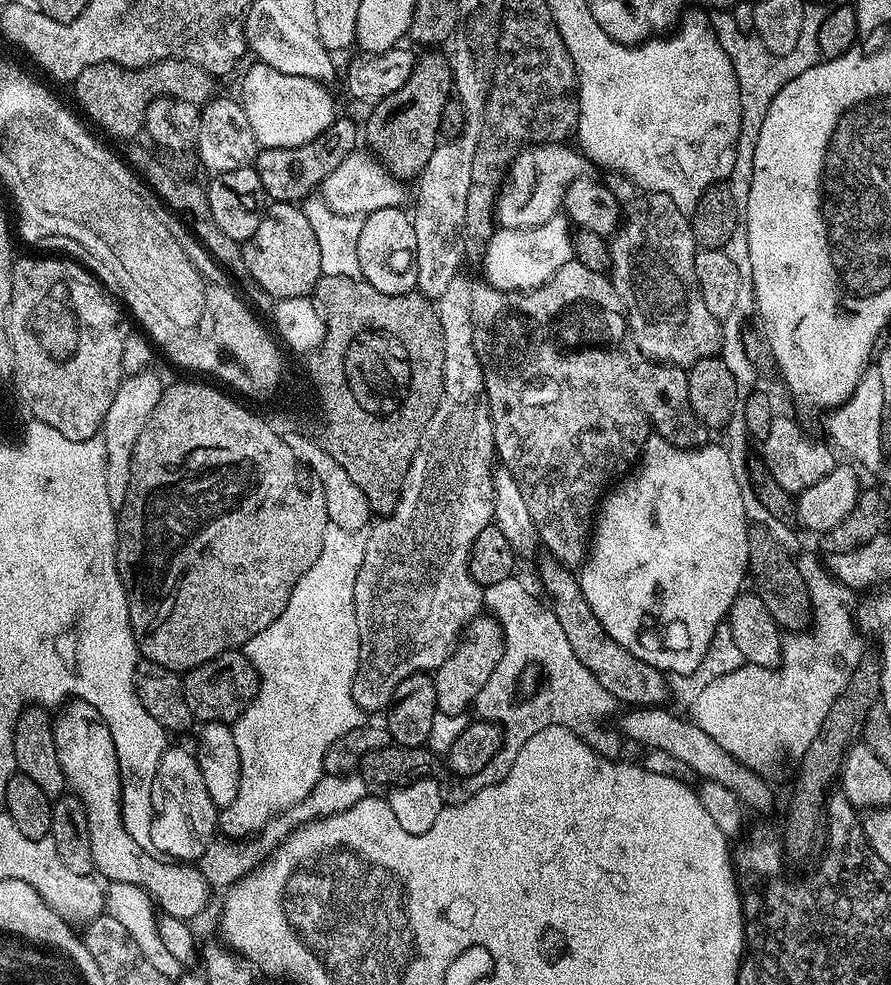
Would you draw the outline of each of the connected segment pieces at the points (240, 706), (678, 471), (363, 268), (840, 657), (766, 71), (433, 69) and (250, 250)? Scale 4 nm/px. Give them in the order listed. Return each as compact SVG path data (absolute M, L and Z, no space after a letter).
M243 650L223 652L197 668L183 673L186 706L197 721L233 725L258 694L260 679Z
M653 434L640 449L639 464L640 469L637 472L629 471L603 497L598 508L598 515L594 520L594 539L591 541L586 559L579 569L578 579L582 586L582 594L586 598L586 602L590 604L590 610L594 610L598 622L602 622L602 626L606 626L606 634L610 634L610 638L614 638L614 642L618 642L618 646L630 650L630 654L634 654L634 658L642 658L642 662L659 668L665 674L683 678L691 676L693 672L699 670L702 658L706 658L710 638L714 638L718 626L725 623L730 606L745 587L748 572L750 521L746 514L746 506L742 506L742 493L738 491L738 482L734 478L734 466L730 462L730 454L723 443L709 442L703 448L680 448L676 444L671 444L666 438Z
M403 207L374 210L363 217L364 225L362 234L358 234L358 250L356 257L360 263L360 275L368 281L374 290L382 290L382 294L402 294L416 288L416 251L413 217L408 212L404 213Z
M816 556L799 557L798 563L802 578L810 590L812 621L816 632L805 630L799 634L785 635L780 645L778 668L763 668L746 662L738 670L730 670L730 674L714 678L714 682L691 697L690 716L696 725L710 734L714 742L720 743L734 759L761 774L767 773L767 768L782 763L784 755L799 758L810 750L810 742L814 742L818 730L822 730L822 722L830 706L834 706L834 698L846 690L846 682L850 682L850 674L854 674L854 666L858 666L862 655L860 636L852 629L853 589L829 574Z
M805 3L802 18L802 34L798 34L798 46L790 50L790 54L774 54L766 50L766 46L755 34L746 34L738 30L731 11L716 10L711 13L710 23L718 42L722 42L722 50L730 54L730 66L734 66L734 74L738 78L740 91L740 137L736 143L736 161L730 177L730 187L734 194L734 202L743 210L750 198L750 184L754 174L754 148L758 146L758 130L762 130L762 122L766 118L766 110L770 110L770 102L782 90L786 82L798 78L806 70L810 70L822 57L818 50L818 28L826 18L828 8L825 5Z
M434 50L417 57L414 70L401 89L387 95L382 102L371 105L368 125L363 125L362 132L368 135L367 147L373 156L384 165L398 181L408 182L419 177L423 168L434 154L441 139L440 119L446 102L452 98L451 61Z
M269 203L264 209L262 222L258 222L258 230L254 230L252 237L243 241L242 247L253 285L269 292L272 298L285 300L307 296L320 281L322 254L318 254L318 238L314 238L310 218L306 218L299 203Z

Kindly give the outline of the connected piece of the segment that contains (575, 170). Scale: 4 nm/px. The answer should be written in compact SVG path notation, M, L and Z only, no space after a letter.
M561 143L527 145L513 155L505 184L494 201L494 214L501 227L531 229L550 221L559 213L566 189L575 180L585 177L587 168L590 168L589 161L568 146Z

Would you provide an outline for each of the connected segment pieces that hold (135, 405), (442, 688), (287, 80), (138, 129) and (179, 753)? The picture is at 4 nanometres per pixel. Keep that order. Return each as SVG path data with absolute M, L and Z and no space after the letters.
M152 370L139 372L124 379L104 419L102 435L106 446L106 494L110 494L113 506L124 503L126 490L130 486L130 462L134 454L134 442L138 442L138 434L142 434L142 426L146 426L150 410L158 406L158 398L164 393L165 385L160 384L154 373Z
M481 614L470 621L460 637L452 656L434 673L434 690L436 691L436 706L439 711L446 714L467 713L473 707L478 698L478 690L486 686L490 674L494 674L494 666L498 666L500 655L504 652L504 630L497 618L491 614Z
M252 62L248 69L245 67L244 81L240 84L238 100L245 111L252 132L263 148L281 148L282 146L304 145L312 141L318 134L325 132L336 119L332 96L327 87L319 80L311 80L306 77L292 77L290 74L279 73L266 64Z
M157 60L145 68L121 68L119 64L109 63L86 66L74 81L74 88L81 110L98 127L105 128L120 140L128 140L144 132L144 119L150 102L160 97L171 97L177 102L203 106L213 99L216 84L213 76L194 62Z
M169 746L164 749L162 758L156 767L154 790L152 791L152 811L158 817L158 836L164 839L163 855L172 862L196 862L204 855L209 844L213 843L218 832L218 809L210 802L210 794L206 794L206 782L202 782L202 770L198 770L198 762L191 751Z

